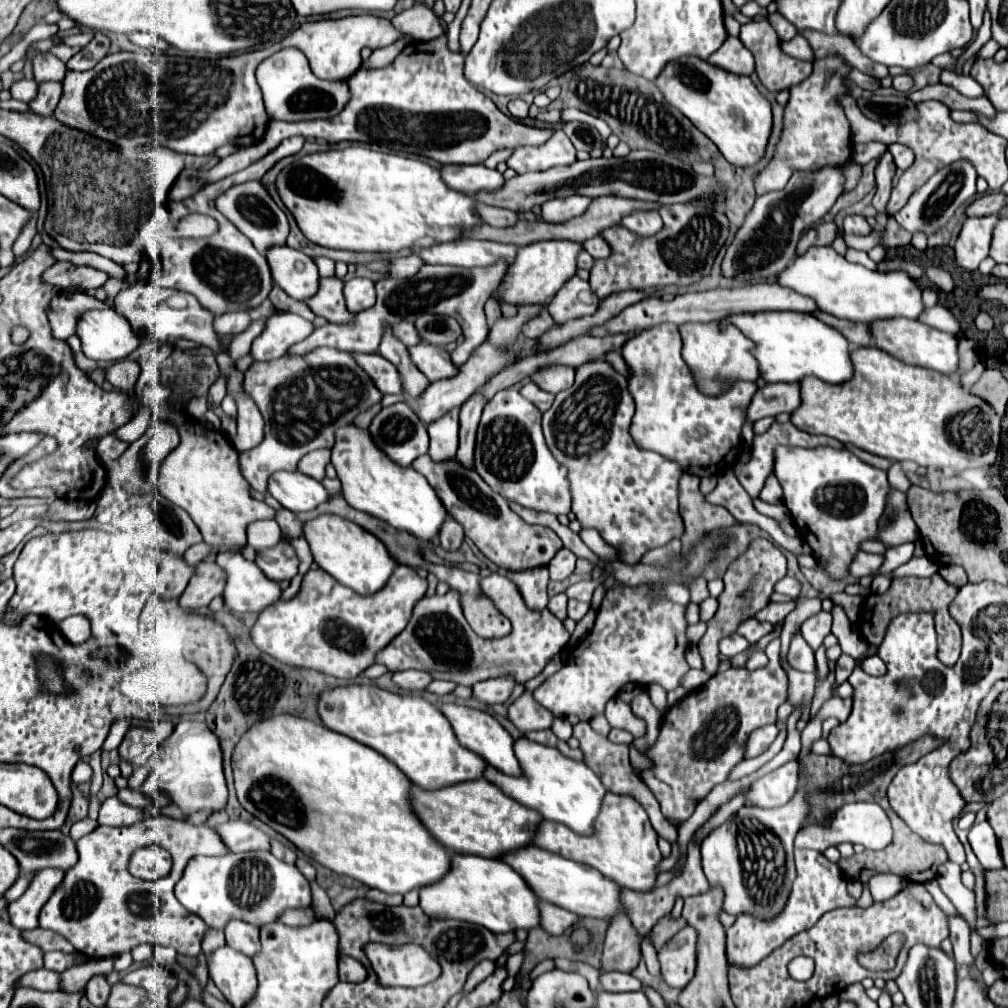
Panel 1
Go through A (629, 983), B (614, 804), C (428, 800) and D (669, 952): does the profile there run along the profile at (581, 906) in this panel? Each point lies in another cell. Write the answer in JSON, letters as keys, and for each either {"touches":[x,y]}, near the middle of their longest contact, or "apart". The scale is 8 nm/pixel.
{"A":"apart","B":{"touches":[577,862]},"C":{"touches":[516,849]},"D":"apart"}

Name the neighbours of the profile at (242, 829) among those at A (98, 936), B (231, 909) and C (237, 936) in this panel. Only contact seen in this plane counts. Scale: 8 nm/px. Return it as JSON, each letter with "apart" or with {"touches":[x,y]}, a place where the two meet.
{"A":{"touches":[222,839]},"B":{"touches":[249,850]},"C":"apart"}

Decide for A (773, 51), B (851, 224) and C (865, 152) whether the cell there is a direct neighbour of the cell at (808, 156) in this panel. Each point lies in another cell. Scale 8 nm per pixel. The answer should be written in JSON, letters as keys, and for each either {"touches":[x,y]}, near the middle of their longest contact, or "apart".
{"A":{"touches":[805,78]},"B":"apart","C":{"touches":[852,152]}}

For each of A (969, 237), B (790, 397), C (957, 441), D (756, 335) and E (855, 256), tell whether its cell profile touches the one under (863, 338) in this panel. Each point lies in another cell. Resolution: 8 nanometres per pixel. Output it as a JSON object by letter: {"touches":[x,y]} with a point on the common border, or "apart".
{"A":"apart","B":"apart","C":{"touches":[861,346]},"D":{"touches":[832,328]},"E":"apart"}

